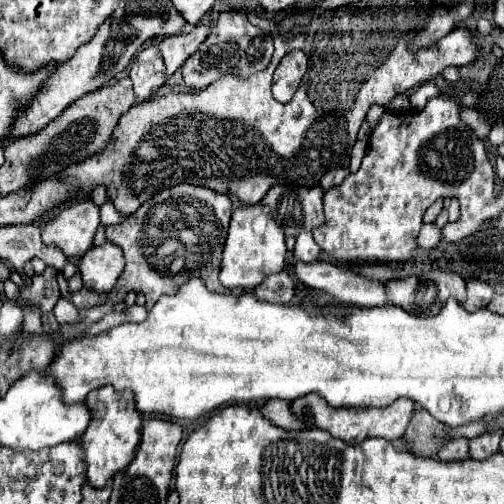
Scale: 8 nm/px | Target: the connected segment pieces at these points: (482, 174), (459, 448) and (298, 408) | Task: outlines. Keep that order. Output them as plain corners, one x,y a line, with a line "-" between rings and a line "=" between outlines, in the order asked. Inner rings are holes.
448,94
432,98
424,110
414,114
390,114
384,112
380,124
372,132
366,156
356,174
350,174
338,188
324,194
326,222
316,228
314,240
318,246
340,264
348,262
406,262
416,250
416,236
422,228
422,216
426,208
438,198
458,198
460,219
443,228
443,240
459,242
476,234
480,224
498,216
502,210
494,198
494,166
488,160
484,142
462,122
462,104
=
450,440
438,450
438,460
452,462
452,460
466,460
468,458
468,440
=
306,394
298,400
294,400
292,408
294,408
294,414
308,428
326,430
326,432
334,434
336,438
344,440
346,444
356,444
356,442
360,442
364,438
372,438
372,436
378,436
378,438
384,438
390,442
402,438
410,420
412,420
416,404
410,398
398,398
394,404
386,406
386,408
330,408
326,404
326,400
322,400
322,396

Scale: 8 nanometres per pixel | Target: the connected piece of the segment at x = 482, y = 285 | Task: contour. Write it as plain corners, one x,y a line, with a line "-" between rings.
470,280
468,282
468,298
464,302
464,308
470,310
470,312
474,312
474,310
486,306
492,300
492,294
494,294
494,290
486,282

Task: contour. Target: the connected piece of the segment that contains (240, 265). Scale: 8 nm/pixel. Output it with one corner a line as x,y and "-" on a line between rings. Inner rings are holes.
262,204
256,206
240,206
232,212
228,238
222,252
222,268
220,282
226,288
246,288
254,290
262,280
274,272
282,272
286,262
286,246
284,234
278,224
272,220
270,210

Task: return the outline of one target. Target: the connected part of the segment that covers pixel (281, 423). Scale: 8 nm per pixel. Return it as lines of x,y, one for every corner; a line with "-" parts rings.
270,400
266,402
260,412
272,420
272,424
276,424
278,428
284,428
284,430
302,430
304,424
292,414
292,408
290,408
290,402
286,400

